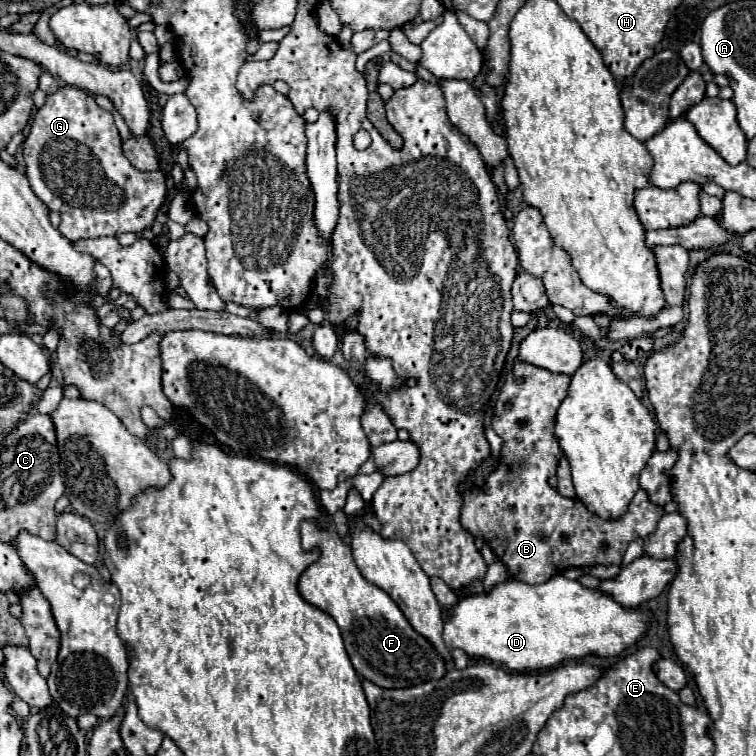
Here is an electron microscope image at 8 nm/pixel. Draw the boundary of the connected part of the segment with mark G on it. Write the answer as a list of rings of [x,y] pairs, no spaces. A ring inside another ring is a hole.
[[[65,85],[61,87],[59,91],[47,95],[47,101],[45,105],[35,113],[33,117],[33,125],[31,125],[31,131],[23,143],[23,157],[25,157],[25,165],[27,165],[27,179],[31,183],[31,189],[33,193],[43,201],[43,205],[51,211],[57,211],[61,215],[61,223],[59,223],[59,231],[69,239],[69,241],[79,241],[79,239],[85,239],[85,237],[101,237],[101,235],[113,235],[113,237],[119,237],[121,233],[127,233],[127,231],[133,231],[133,233],[141,233],[145,227],[151,227],[151,223],[155,221],[155,215],[157,211],[161,209],[163,201],[165,201],[165,193],[167,193],[167,185],[165,185],[165,175],[161,171],[137,171],[121,153],[121,139],[119,139],[119,133],[117,133],[117,127],[113,123],[113,117],[111,113],[103,111],[95,99],[79,89],[79,87],[71,87],[71,85]]]

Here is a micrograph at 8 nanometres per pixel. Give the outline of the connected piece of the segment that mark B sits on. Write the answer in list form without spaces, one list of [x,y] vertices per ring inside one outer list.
[[[515,361],[513,369],[509,371],[499,399],[495,403],[491,415],[491,427],[503,439],[499,465],[493,469],[481,489],[463,493],[463,507],[461,507],[461,525],[465,531],[471,531],[473,537],[483,539],[495,557],[509,569],[511,579],[523,583],[545,583],[551,575],[561,573],[569,567],[595,567],[595,565],[619,565],[627,545],[637,537],[647,537],[655,531],[655,509],[657,521],[663,515],[663,507],[657,507],[649,501],[645,489],[639,489],[627,509],[627,513],[619,519],[601,519],[585,509],[579,499],[567,499],[557,493],[557,489],[549,487],[549,477],[555,475],[557,463],[563,457],[563,449],[555,437],[555,413],[561,401],[567,397],[571,377],[555,375],[543,367]]]

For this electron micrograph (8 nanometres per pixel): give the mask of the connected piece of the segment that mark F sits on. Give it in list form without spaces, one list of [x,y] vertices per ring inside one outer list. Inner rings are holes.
[[[305,521],[301,525],[301,545],[305,549],[321,547],[321,557],[299,577],[299,593],[307,603],[323,609],[337,621],[345,649],[359,677],[383,689],[403,689],[445,675],[445,663],[431,643],[413,631],[401,609],[383,589],[361,575],[353,561],[351,547],[335,531],[317,529],[313,523]]]

